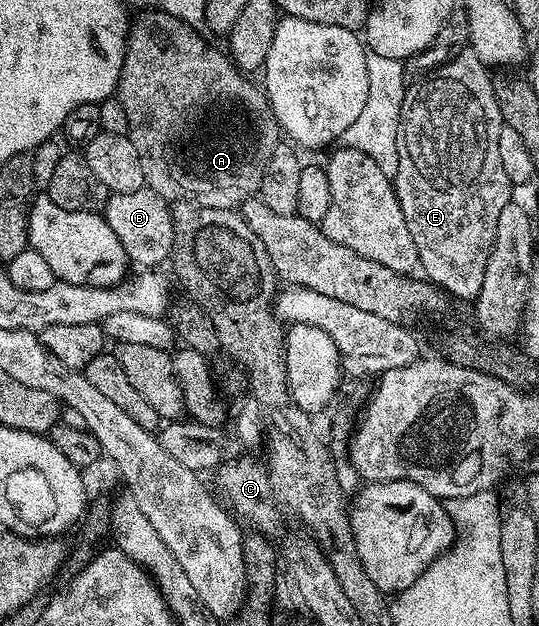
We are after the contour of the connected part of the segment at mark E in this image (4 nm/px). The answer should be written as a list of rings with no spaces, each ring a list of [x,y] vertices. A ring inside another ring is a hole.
[[[472,48],[462,49],[450,58],[453,58],[450,62],[442,61],[441,67],[438,65],[432,73],[425,76],[430,78],[423,79],[418,86],[410,85],[406,89],[401,105],[401,123],[397,129],[399,164],[395,185],[397,199],[403,208],[403,216],[407,219],[407,228],[411,228],[411,240],[415,240],[415,248],[421,257],[420,269],[425,270],[424,277],[454,299],[473,300],[483,284],[484,272],[495,244],[498,219],[510,201],[514,184],[503,168],[503,160],[499,160],[499,132],[503,123],[499,100],[495,96],[495,82],[492,77],[489,79],[490,67],[479,60]],[[441,146],[445,148],[445,154],[439,154]],[[437,156],[451,158],[451,164],[481,168],[483,182],[479,184],[483,184],[483,190],[457,190],[465,194],[451,194],[455,190],[439,190],[439,184],[433,184],[439,180],[439,168],[431,168],[439,166]]]

